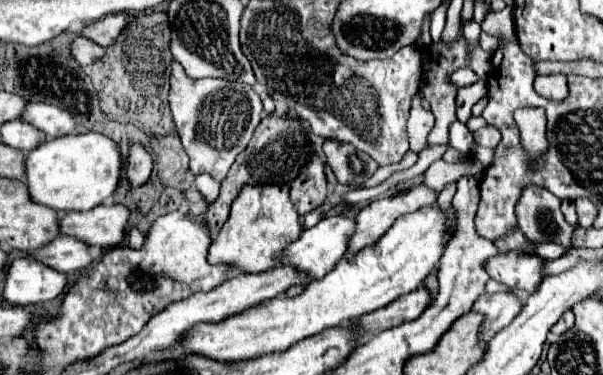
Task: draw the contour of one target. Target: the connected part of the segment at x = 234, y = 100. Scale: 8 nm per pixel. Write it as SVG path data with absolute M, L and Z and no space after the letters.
M173 60L171 70L169 106L183 148L189 154L191 172L195 176L207 172L217 182L221 182L227 176L227 166L231 166L235 162L235 156L241 154L241 146L249 144L253 130L257 128L263 116L261 98L253 90L253 86L217 78L193 80L185 74L177 60Z

